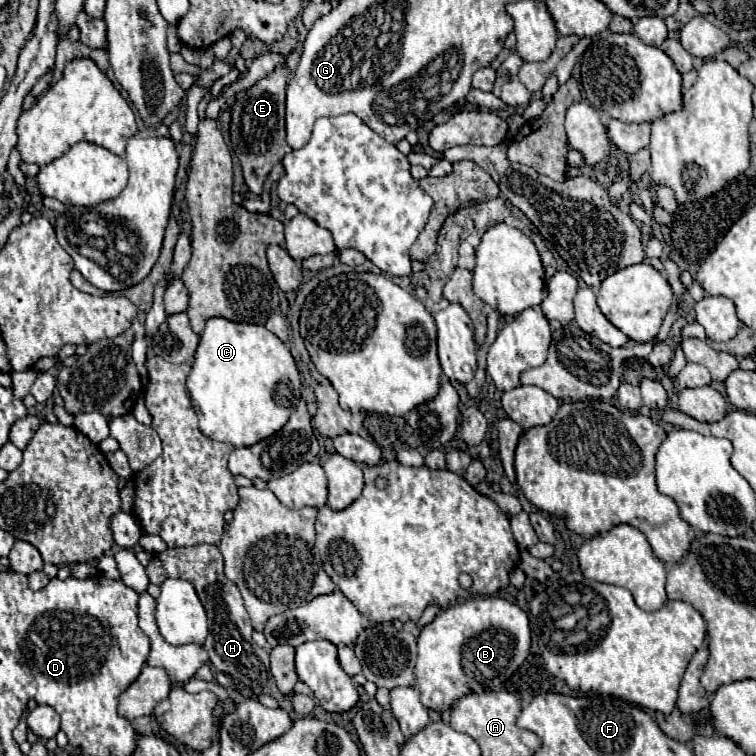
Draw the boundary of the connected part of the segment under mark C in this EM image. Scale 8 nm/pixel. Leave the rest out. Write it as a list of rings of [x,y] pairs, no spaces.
[[[213,317],[207,321],[205,331],[201,333],[195,361],[187,377],[187,391],[199,415],[199,429],[209,439],[229,443],[233,447],[249,447],[261,439],[271,437],[287,423],[289,415],[301,399],[301,377],[289,349],[263,325],[233,323],[223,317]]]

